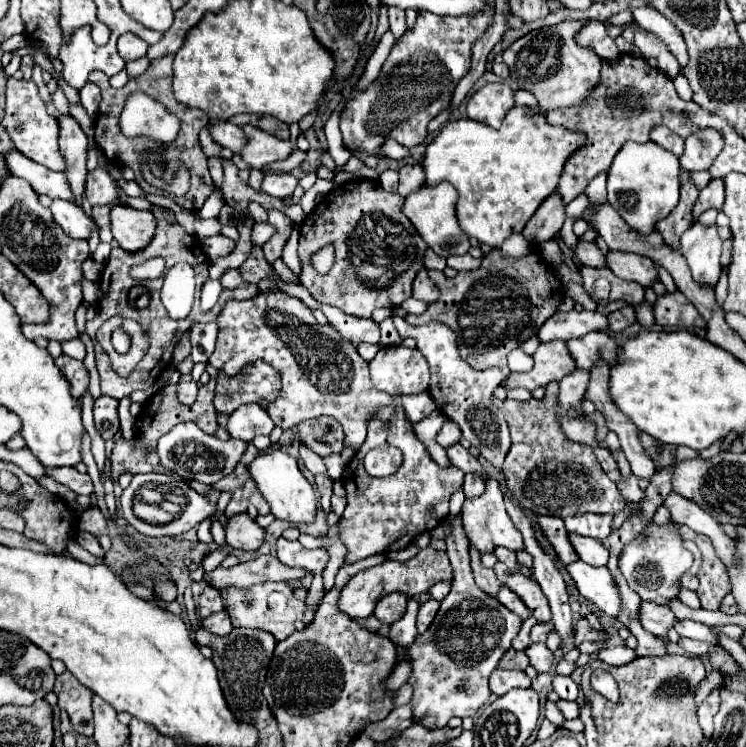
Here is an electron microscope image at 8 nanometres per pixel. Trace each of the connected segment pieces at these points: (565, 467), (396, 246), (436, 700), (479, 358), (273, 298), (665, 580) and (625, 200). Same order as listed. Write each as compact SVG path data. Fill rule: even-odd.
M549 383L541 401L511 401L499 403L507 425L511 429L511 449L503 465L507 487L515 501L535 515L583 515L583 513L619 513L625 507L625 499L617 491L615 483L597 465L597 459L587 445L567 441L557 421L557 395L559 383Z
M353 179L335 187L327 197L323 197L317 207L305 217L299 235L299 259L303 263L301 283L311 291L311 295L319 303L327 303L339 307L341 311L357 317L371 317L373 309L377 307L399 307L405 299L411 297L411 283L415 275L423 269L423 255L427 243L419 237L411 221L403 215L401 205L403 197L399 193L387 193L379 181L371 179ZM325 245L335 247L335 263L327 275L319 275L313 265L311 257L323 249Z
M461 513L447 517L447 521L451 525L451 531L445 537L445 543L447 543L447 555L449 555L449 561L453 567L453 587L451 587L451 593L441 601L441 609L439 609L433 625L423 635L417 635L415 643L411 647L407 647L409 659L413 663L413 673L411 673L409 683L415 687L415 693L411 699L413 721L423 723L423 727L427 727L427 729L441 729L447 725L447 721L451 717L463 719L463 717L475 717L479 713L479 709L491 695L489 685L487 685L489 675L497 667L503 653L511 647L511 641L517 637L517 633L523 625L523 619L519 615L511 613L495 597L489 597L475 585L475 581L471 577L471 565L469 565L469 539L463 531Z
M495 249L481 261L479 269L461 271L453 279L447 279L441 271L429 269L427 273L439 287L441 297L437 303L431 303L423 315L405 317L411 325L423 325L433 319L445 321L457 335L459 355L477 371L505 367L507 353L537 335L563 299L561 281L555 275L549 279L551 269L535 251L523 259L513 259Z
M287 293L255 295L249 301L229 301L225 305L225 309L221 311L221 315L217 317L217 325L219 325L219 337L217 337L215 351L209 357L209 363L213 367L225 371L227 375L239 375L243 371L243 367L249 365L251 361L263 359L281 373L283 389L281 389L279 399L273 401L273 405L263 405L263 409L273 419L273 423L281 429L291 429L311 417L333 415L345 431L345 447L351 447L357 453L365 441L367 417L371 415L371 409L379 409L383 405L395 405L395 407L401 405L401 407L405 407L405 413L413 423L423 421L437 409L437 405L429 393L391 397L389 393L375 389L375 385L369 379L369 363L357 353L355 345L349 341L343 341L335 329L321 329L321 325L311 315L311 309L301 299L291 297Z
M653 519L645 523L641 539L633 539L631 543L627 543L619 557L619 569L627 579L629 587L635 593L639 593L643 601L663 607L667 607L673 599L679 599L681 577L691 567L691 563L693 555L687 549L683 549L677 523L669 521L665 525L657 525Z
M647 141L643 145L623 145L609 169L607 201L631 229L643 235L653 233L655 223L667 217L679 203L679 159L653 141Z

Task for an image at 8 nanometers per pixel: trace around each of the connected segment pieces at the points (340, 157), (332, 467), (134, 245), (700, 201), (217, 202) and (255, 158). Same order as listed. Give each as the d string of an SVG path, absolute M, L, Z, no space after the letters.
M339 103L339 107L331 113L331 117L325 123L325 137L327 137L327 145L329 145L329 155L333 157L337 167L345 165L349 159L349 151L343 147L343 139L341 139L341 131L339 131L339 117L341 117L343 105L345 103Z
M333 454L323 458L327 467L328 475L334 480L341 479L345 470L346 463L340 454Z
M115 205L111 211L113 237L119 241L121 249L137 253L145 249L155 235L157 221L151 211L137 211L133 207Z
M711 179L711 183L699 193L693 205L693 219L698 219L707 209L721 209L723 205L723 179Z
M215 187L215 191L209 195L209 199L205 201L205 205L199 211L201 219L215 219L215 217L219 217L219 211L221 211L223 203L225 203L223 193L219 191L219 187Z
M245 125L243 131L249 137L249 143L245 145L241 157L243 161L247 161L253 169L261 169L273 161L283 161L293 153L293 145L291 141L283 141L277 139L275 135L263 131L263 129L255 129L251 125Z

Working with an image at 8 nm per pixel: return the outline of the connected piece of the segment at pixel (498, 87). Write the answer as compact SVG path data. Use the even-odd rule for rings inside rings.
M487 83L467 101L467 117L493 129L501 127L505 113L515 105L513 89L507 83Z

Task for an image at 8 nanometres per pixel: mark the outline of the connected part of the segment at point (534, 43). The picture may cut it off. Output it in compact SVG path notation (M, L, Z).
M563 21L549 29L543 27L527 33L503 51L503 61L511 69L511 79L519 89L531 91L543 111L583 105L601 83L601 57L575 41L583 25L583 21Z

